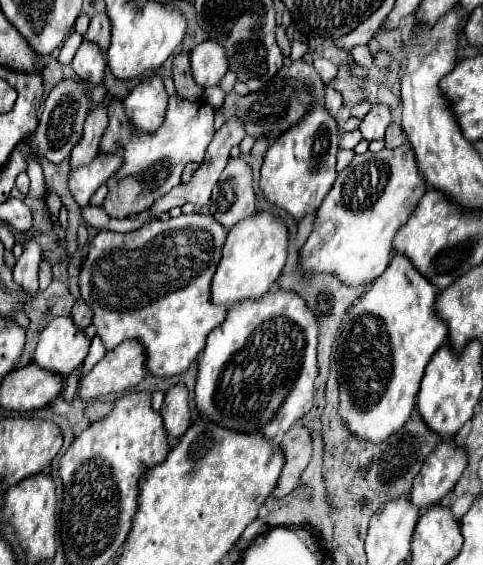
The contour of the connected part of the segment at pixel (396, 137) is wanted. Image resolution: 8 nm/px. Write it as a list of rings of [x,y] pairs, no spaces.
[[[391,123],[387,127],[387,133],[385,133],[385,147],[387,149],[395,149],[395,147],[399,147],[403,143],[405,143],[405,135],[403,135],[401,127],[395,125],[395,123]]]

